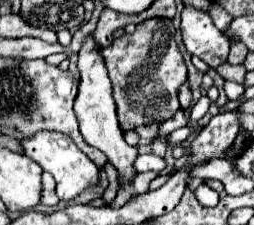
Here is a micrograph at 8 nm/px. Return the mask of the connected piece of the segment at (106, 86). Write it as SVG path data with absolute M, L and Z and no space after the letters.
M92 37L86 39L86 43L80 49L80 57L78 57L78 71L80 71L80 91L76 97L76 117L80 123L80 133L84 137L84 141L96 149L100 149L102 153L108 155L108 161L116 165L118 169L118 183L126 185L132 181L132 177L136 175L134 169L134 159L138 155L136 147L130 147L124 141L124 133L118 125L118 117L116 117L116 105L112 99L112 83L104 65L104 59L100 57L100 49L94 43Z

